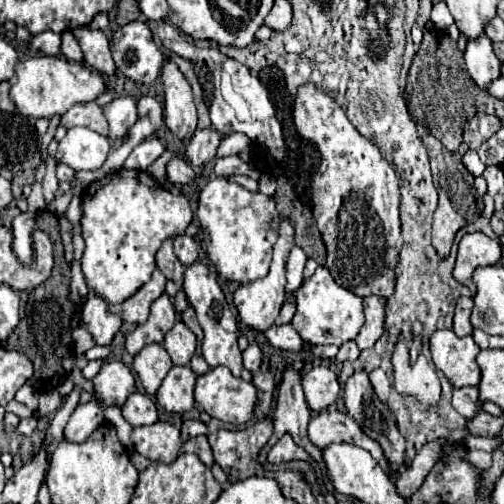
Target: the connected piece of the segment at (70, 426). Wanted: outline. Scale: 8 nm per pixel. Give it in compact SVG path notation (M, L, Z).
M95 399L89 403L83 403L73 411L65 427L65 439L83 443L99 425L103 425L103 421L105 421L103 407Z

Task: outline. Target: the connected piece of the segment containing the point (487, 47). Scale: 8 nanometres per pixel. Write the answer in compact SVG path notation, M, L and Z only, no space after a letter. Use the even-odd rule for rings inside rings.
M479 35L479 39L469 39L467 47L463 51L463 59L467 65L469 75L479 87L487 87L489 81L499 77L501 61L495 57L491 41L487 35Z

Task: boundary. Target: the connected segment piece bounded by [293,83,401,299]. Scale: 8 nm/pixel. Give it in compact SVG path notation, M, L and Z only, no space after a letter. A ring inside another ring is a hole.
M315 83L299 85L293 119L299 135L313 141L321 155L321 163L313 175L311 201L315 223L327 247L329 273L341 287L359 297L391 297L401 251L399 185L393 167Z

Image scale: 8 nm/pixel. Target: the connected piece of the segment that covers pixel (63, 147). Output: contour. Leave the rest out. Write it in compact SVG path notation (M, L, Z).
M71 127L67 135L59 141L57 161L73 167L75 171L95 171L99 169L109 153L109 139L87 129L87 127Z

